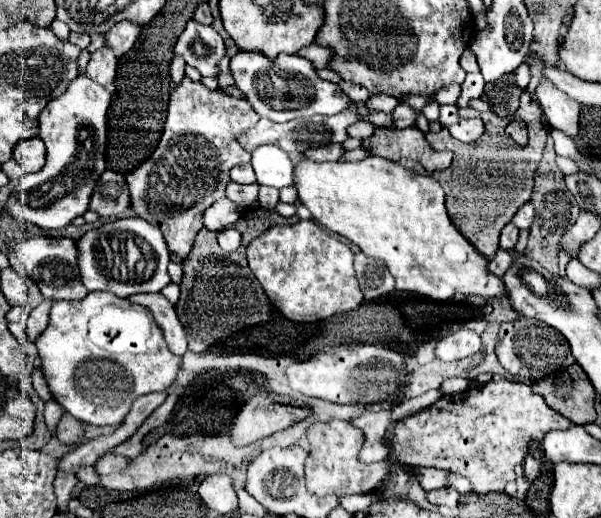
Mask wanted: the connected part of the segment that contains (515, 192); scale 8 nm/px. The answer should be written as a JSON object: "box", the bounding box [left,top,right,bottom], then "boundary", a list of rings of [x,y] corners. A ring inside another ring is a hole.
{"box":[427,94,547,258],"boundary":[[[521,94],[521,104],[515,116],[501,118],[495,112],[477,112],[477,110],[459,110],[461,118],[479,116],[485,122],[485,132],[477,142],[465,144],[455,140],[447,128],[441,132],[427,134],[429,144],[441,146],[441,150],[449,148],[455,152],[453,164],[447,170],[435,172],[435,178],[441,182],[445,196],[447,196],[447,212],[455,228],[475,246],[475,250],[491,258],[499,248],[499,234],[505,224],[511,222],[513,214],[531,200],[533,192],[533,174],[541,162],[543,148],[547,142],[547,126],[543,122],[543,110],[539,102],[529,94]],[[511,120],[523,120],[529,128],[529,142],[527,146],[519,146],[511,136],[505,134],[505,126]]]}

